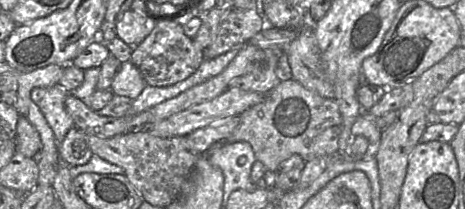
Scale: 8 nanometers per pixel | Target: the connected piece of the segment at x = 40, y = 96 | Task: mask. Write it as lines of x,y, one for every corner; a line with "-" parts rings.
60,83
52,87
36,87
31,91
31,99
40,108
53,130
60,155
60,145
74,126
72,117
65,109
65,99
70,94

